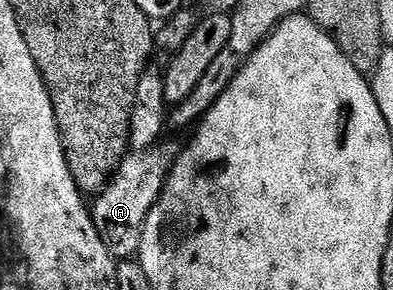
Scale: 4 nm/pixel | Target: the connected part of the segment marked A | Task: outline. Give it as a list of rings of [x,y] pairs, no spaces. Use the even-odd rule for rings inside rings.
[[[161,141],[151,151],[132,151],[116,167],[114,174],[104,185],[103,191],[91,200],[92,220],[110,252],[117,261],[128,261],[139,256],[142,233],[148,215],[154,209],[158,197],[164,191],[168,174],[182,150],[181,144]]]

